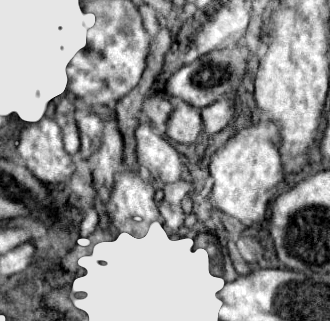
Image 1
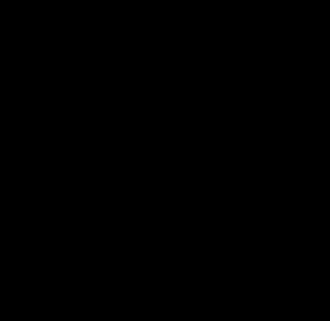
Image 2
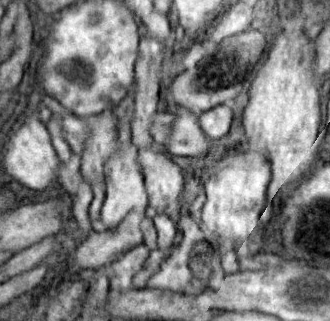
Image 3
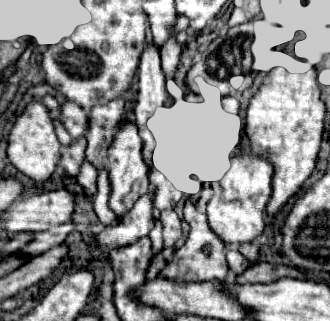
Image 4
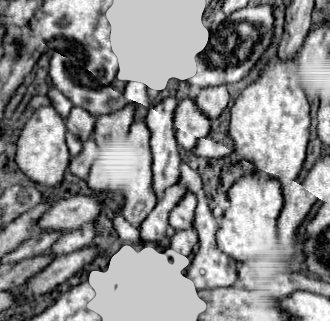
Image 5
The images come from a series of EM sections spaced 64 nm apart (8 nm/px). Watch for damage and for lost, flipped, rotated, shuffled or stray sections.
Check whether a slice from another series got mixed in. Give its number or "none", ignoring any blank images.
none

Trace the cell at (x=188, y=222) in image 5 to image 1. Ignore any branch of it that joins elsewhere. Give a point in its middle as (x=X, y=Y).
(x=154, y=154)

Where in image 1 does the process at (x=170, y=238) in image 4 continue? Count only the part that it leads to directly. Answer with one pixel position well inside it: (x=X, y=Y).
(x=174, y=217)

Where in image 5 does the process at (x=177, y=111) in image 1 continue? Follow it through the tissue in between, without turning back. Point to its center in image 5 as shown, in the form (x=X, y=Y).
(x=190, y=126)

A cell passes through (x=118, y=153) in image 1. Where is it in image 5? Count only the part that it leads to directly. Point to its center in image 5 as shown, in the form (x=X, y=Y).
(x=111, y=130)

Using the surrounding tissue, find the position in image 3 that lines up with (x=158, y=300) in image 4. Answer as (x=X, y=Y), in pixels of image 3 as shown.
(x=152, y=309)

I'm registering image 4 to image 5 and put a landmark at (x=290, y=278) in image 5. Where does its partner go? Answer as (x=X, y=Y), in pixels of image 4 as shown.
(x=277, y=270)

